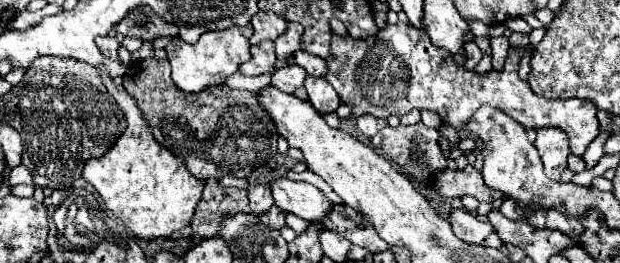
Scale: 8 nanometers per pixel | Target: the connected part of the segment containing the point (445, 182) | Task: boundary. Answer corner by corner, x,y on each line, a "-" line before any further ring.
466,166
464,170
446,168
444,174
436,176
436,186
432,186
432,190
448,200
460,198
464,194
474,196
478,202
492,202
504,198
504,194
498,194
496,190
488,190
484,186
482,174
474,166

